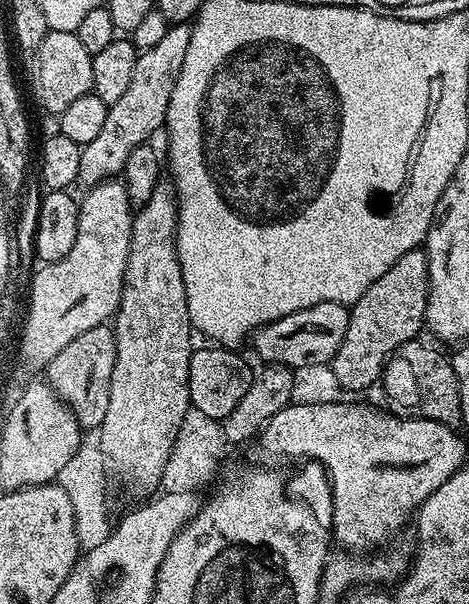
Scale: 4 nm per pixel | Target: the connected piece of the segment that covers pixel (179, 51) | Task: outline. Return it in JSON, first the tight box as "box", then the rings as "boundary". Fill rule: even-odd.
{"box":[78,24,191,186],"boundary":[[[169,24],[163,38],[137,56],[126,95],[122,95],[118,103],[108,106],[102,131],[80,150],[82,163],[78,167],[78,181],[81,186],[99,185],[101,181],[123,174],[133,150],[139,145],[149,144],[153,140],[151,137],[165,128],[166,111],[174,95],[174,83],[178,83],[178,75],[182,71],[182,59],[186,59],[186,50],[190,47],[191,34],[191,24]]]}

